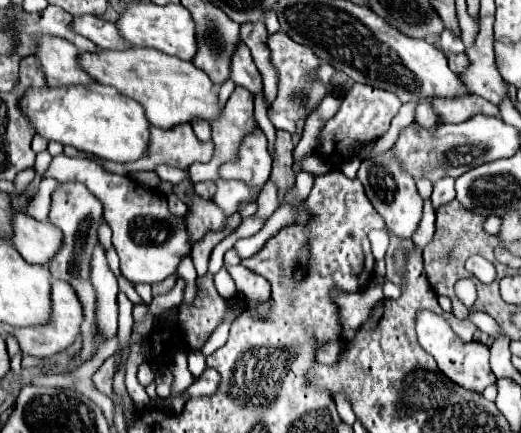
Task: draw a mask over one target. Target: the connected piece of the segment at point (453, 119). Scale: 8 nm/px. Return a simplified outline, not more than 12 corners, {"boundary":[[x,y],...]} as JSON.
{"boundary":[[478,95],[432,99],[440,123],[462,123],[498,107]]}

